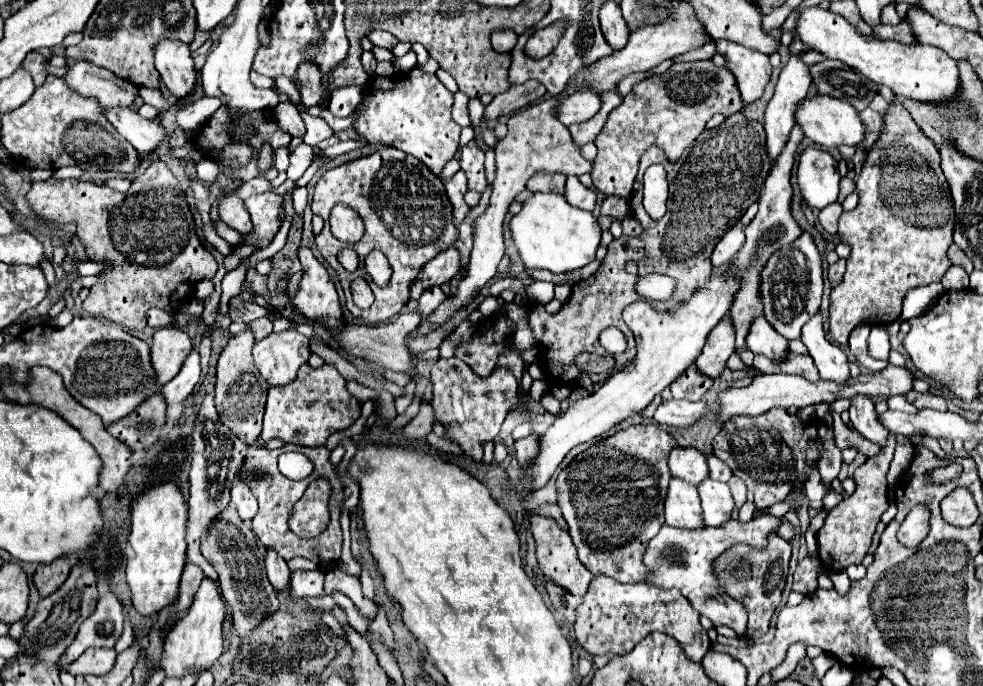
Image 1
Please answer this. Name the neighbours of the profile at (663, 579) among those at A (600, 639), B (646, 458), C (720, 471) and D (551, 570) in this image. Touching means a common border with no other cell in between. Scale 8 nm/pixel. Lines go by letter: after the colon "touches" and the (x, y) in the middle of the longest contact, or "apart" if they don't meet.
A: touches (676, 589)
B: touches (645, 549)
C: apart
D: apart

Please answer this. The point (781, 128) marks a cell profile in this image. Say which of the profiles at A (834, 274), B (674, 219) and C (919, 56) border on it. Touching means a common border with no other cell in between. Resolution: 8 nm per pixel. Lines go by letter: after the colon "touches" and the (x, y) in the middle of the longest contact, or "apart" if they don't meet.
A: apart
B: touches (765, 143)
C: touches (801, 41)

